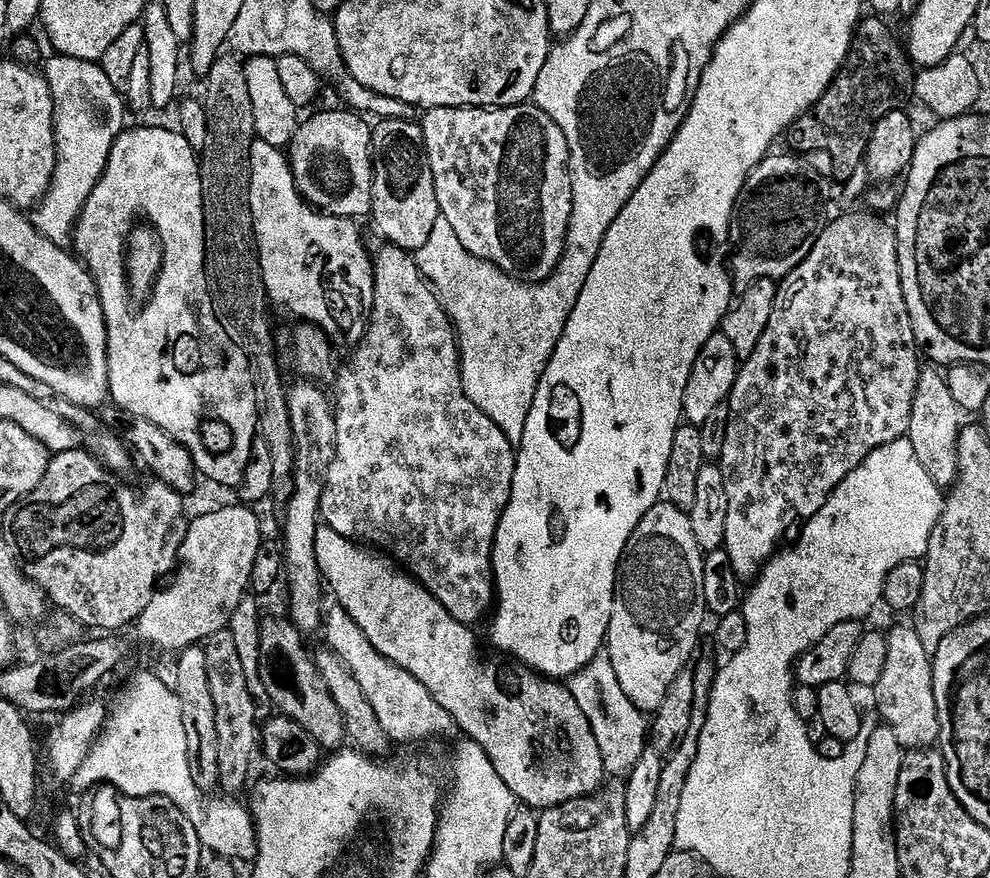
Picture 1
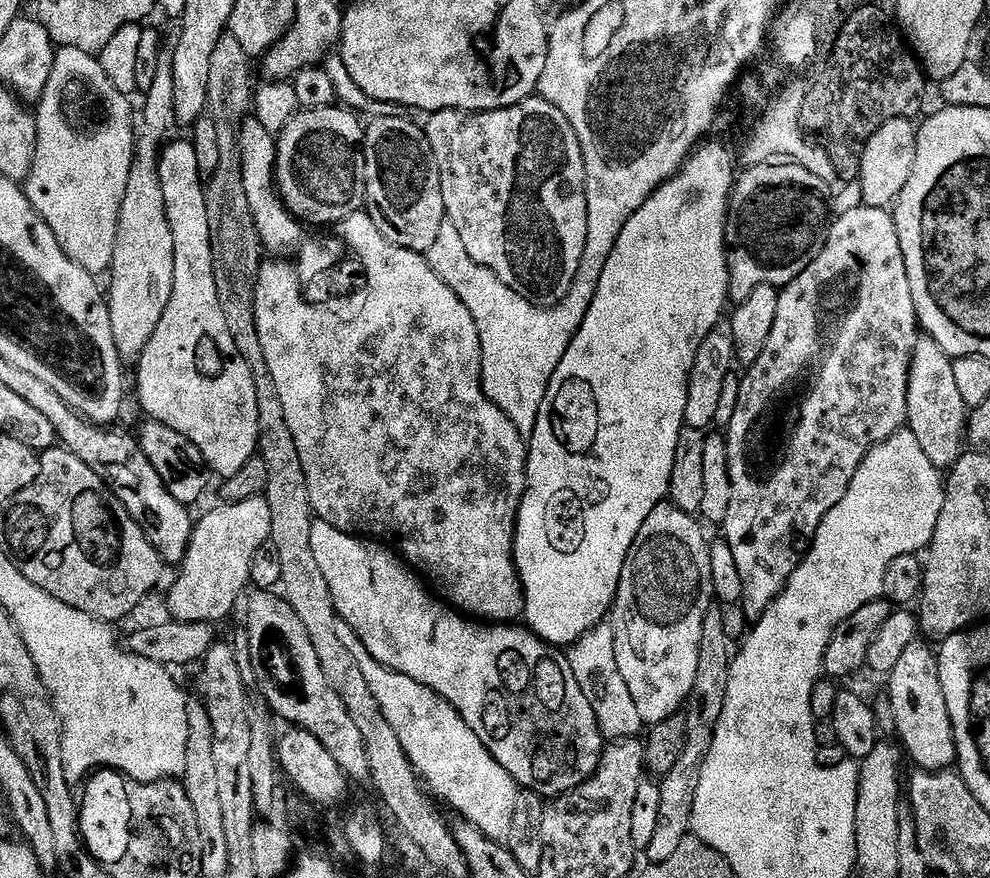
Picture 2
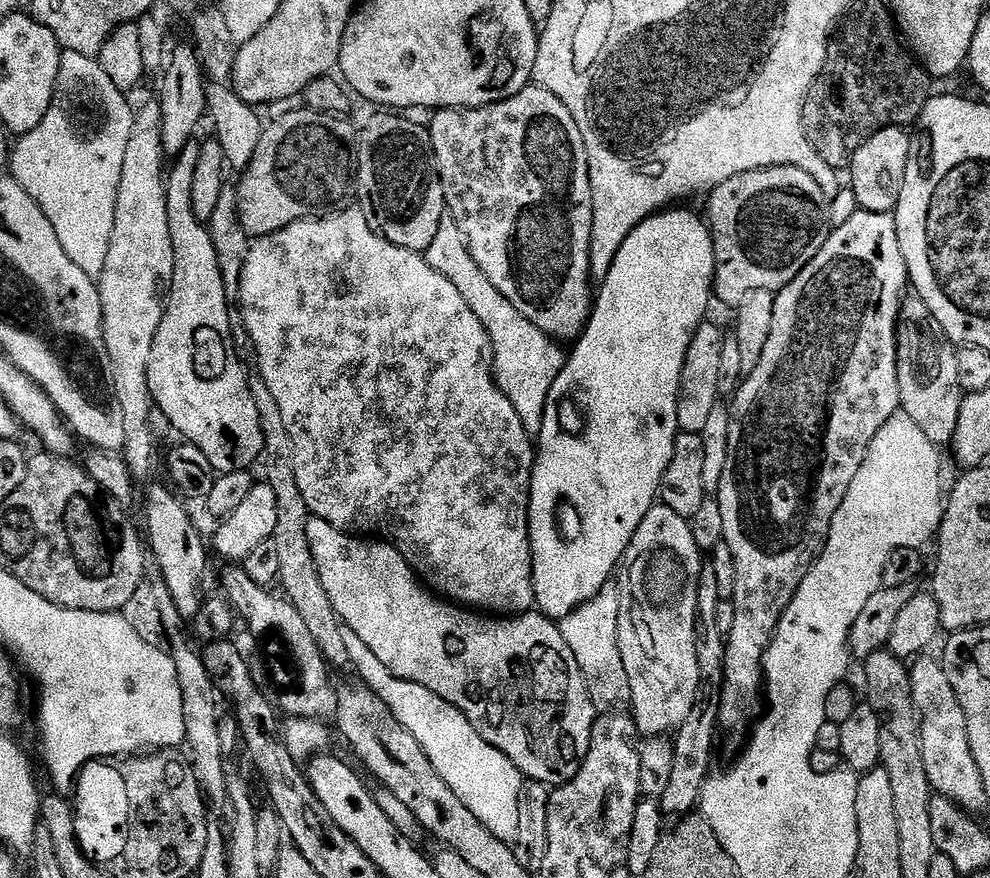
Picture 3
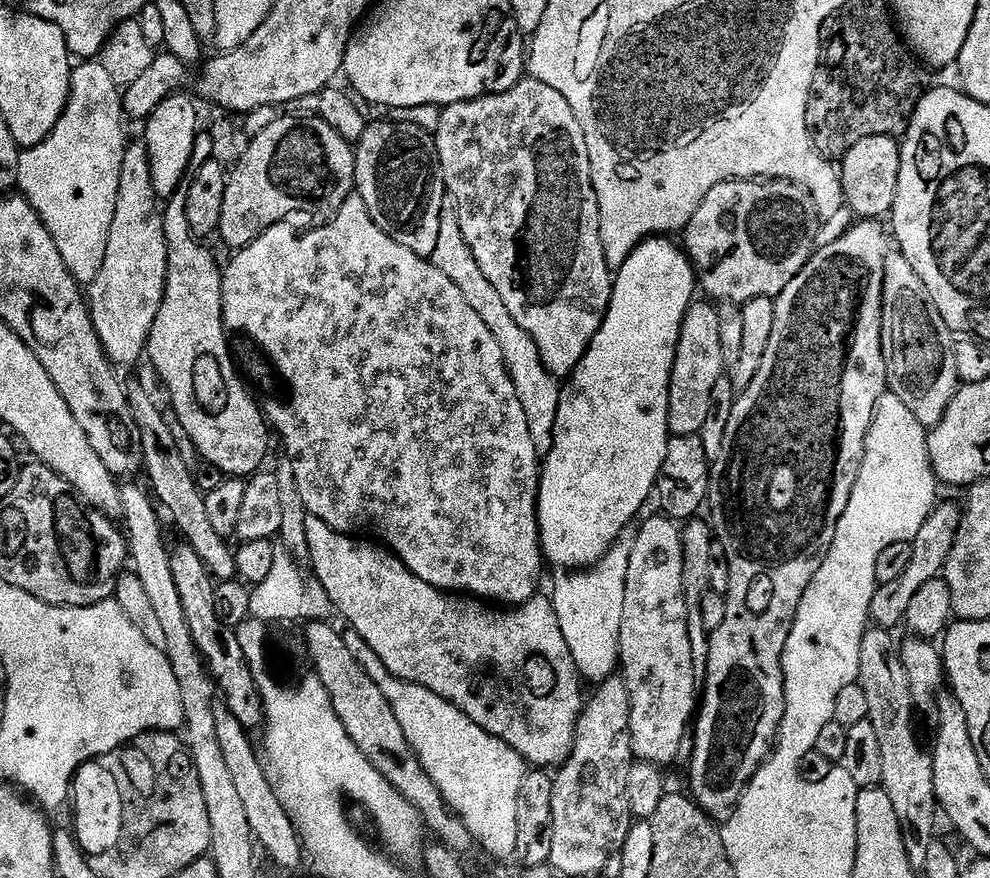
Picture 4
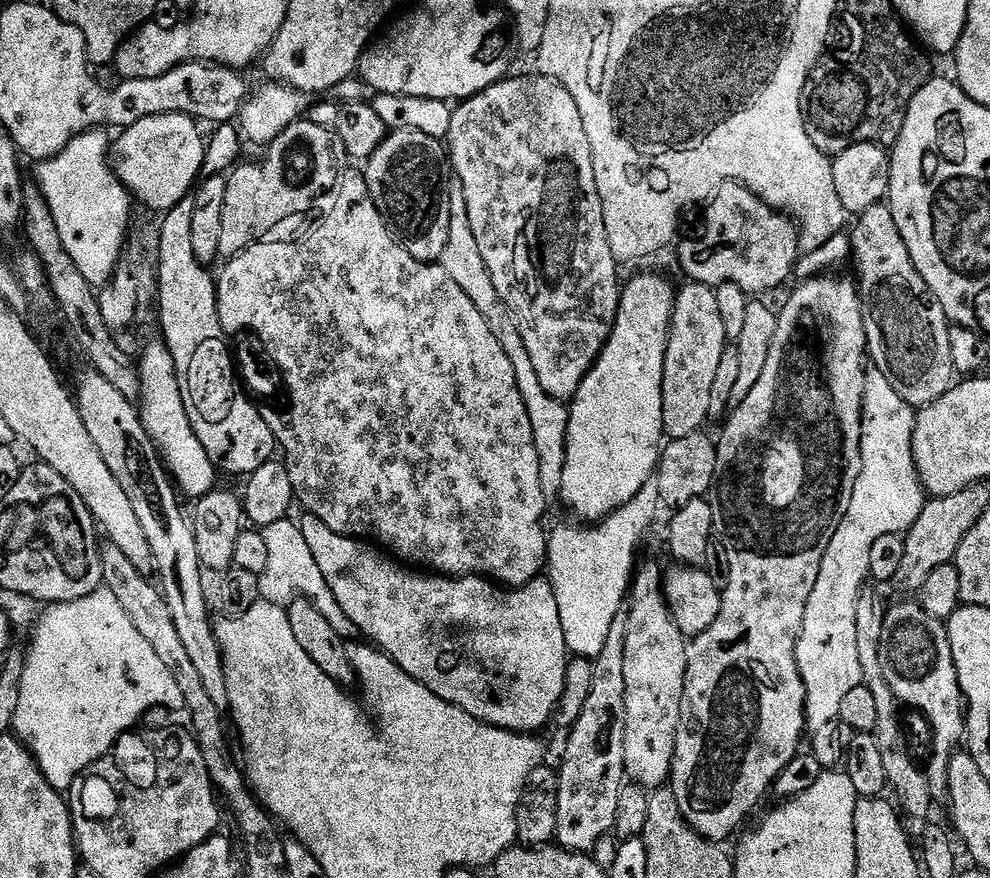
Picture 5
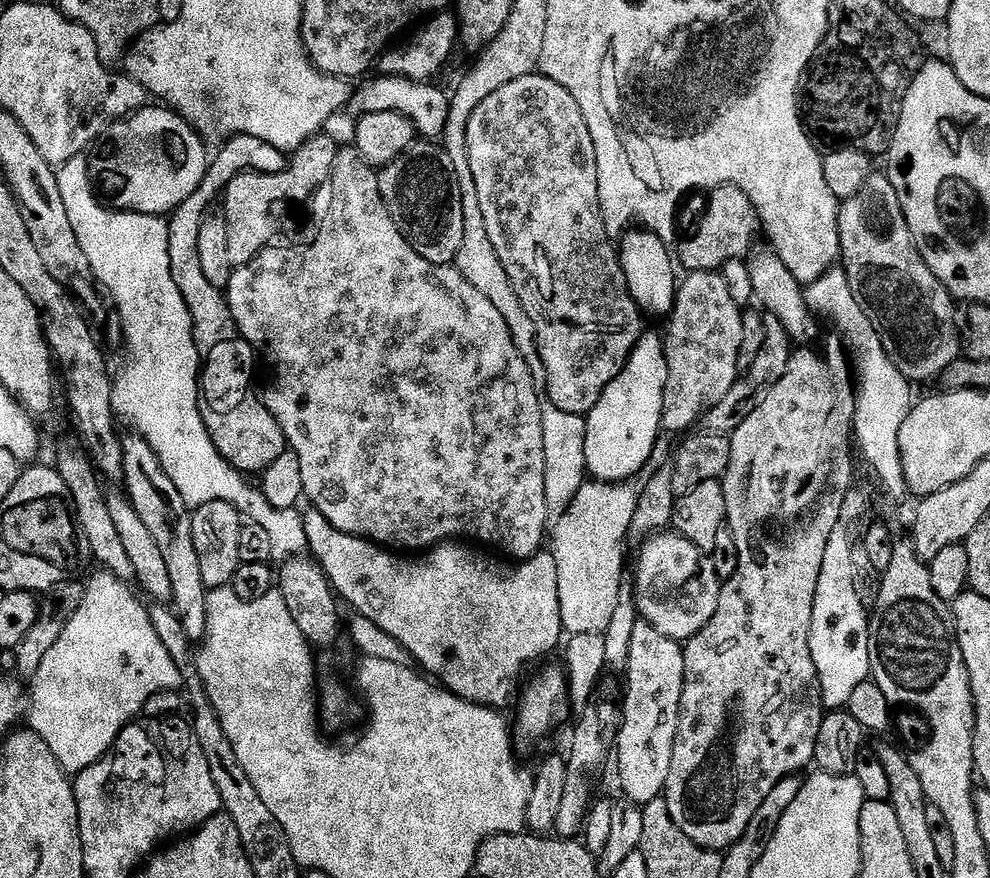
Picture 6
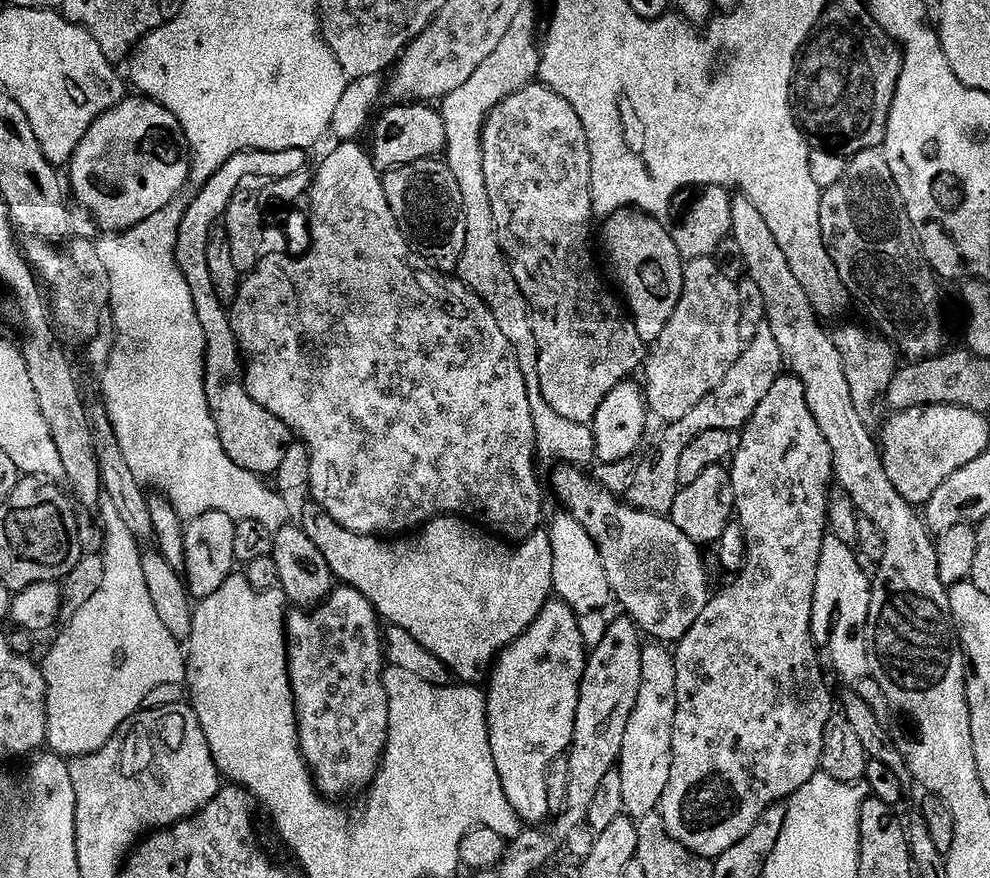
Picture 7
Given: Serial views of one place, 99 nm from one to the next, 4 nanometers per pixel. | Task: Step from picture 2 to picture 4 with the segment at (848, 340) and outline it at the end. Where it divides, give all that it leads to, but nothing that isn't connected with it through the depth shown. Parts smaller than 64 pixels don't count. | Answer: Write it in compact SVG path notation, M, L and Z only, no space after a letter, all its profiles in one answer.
M861 219L859 222L853 223L846 234L842 234L842 238L838 238L838 242L830 242L825 248L817 248L812 253L808 264L799 274L790 282L790 286L786 286L786 290L782 290L782 294L775 297L776 309L774 310L774 331L770 334L770 346L766 346L766 354L762 354L762 366L758 366L758 374L754 374L754 382L750 382L750 386L746 386L736 397L736 405L733 406L733 413L730 414L729 425L726 426L725 444L722 450L722 456L711 465L710 479L708 481L708 498L706 501L707 507L712 507L712 516L710 515L710 523L714 529L714 536L717 541L720 541L725 546L725 556L729 564L729 590L726 595L726 618L722 618L722 626L711 629L708 637L708 650L706 653L706 661L708 660L708 677L703 677L702 680L702 699L698 704L698 715L694 720L694 736L696 732L696 741L692 744L692 766L688 770L688 784L692 787L690 791L691 799L695 800L696 805L708 813L713 818L723 817L725 814L731 813L736 807L740 796L744 793L744 788L754 778L754 774L768 759L773 748L776 747L776 740L780 736L780 727L782 726L782 718L784 717L784 671L782 670L782 654L786 646L786 638L790 638L790 630L794 618L798 614L798 606L802 602L802 598L806 594L806 590L810 586L810 582L814 582L814 574L818 574L818 570L822 566L822 562L826 558L826 554L830 550L830 546L834 542L834 534L838 526L838 518L842 518L842 510L846 510L846 502L850 502L850 494L854 490L854 482L858 482L858 474L860 467L864 465L864 451L866 450L866 438L868 431L872 425L872 419L876 413L876 404L884 397L884 393L889 391L888 375L886 374L886 358L882 354L882 282L884 281L884 271L886 270L886 258L890 251L890 236L886 231L885 225L879 219Z

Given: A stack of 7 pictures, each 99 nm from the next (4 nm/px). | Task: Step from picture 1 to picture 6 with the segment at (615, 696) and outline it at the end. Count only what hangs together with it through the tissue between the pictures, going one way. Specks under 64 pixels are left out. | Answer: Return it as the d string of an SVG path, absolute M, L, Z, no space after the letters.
M636 478L627 482L585 482L572 505L559 513L560 521L557 524L555 521L551 529L550 551L558 562L558 602L568 636L602 634L610 626L610 618L614 618L614 609L622 595L620 587L624 584L624 543L630 540L641 487Z

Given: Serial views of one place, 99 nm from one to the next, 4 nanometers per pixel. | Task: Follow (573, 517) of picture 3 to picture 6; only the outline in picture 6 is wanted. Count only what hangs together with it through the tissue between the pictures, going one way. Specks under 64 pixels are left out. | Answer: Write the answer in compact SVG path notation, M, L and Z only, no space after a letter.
M661 333L639 337L619 374L605 386L594 407L586 413L587 475L596 482L627 482L639 477L648 464L656 439L662 436L660 415L664 401L666 358Z

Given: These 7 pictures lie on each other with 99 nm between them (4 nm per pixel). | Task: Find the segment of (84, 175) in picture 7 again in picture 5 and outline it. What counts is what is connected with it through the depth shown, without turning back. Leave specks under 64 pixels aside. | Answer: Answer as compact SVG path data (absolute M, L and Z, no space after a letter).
M177 112L158 114L134 122L114 140L112 171L137 201L157 214L169 212L178 202L189 199L205 171L206 140L200 137L201 125L191 116Z

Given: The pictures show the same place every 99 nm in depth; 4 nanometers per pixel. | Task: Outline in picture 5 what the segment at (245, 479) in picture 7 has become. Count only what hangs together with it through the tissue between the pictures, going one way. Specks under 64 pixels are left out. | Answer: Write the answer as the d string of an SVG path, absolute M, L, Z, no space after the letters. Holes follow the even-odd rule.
M93 130L83 132L76 136L56 156L48 160L39 161L35 165L35 187L46 198L46 206L50 206L50 214L54 214L54 226L58 226L58 234L62 238L62 246L66 246L66 254L74 258L74 266L94 286L107 285L112 279L112 273L116 271L122 260L122 253L126 248L126 233L129 231L128 219L132 216L133 197L130 195L124 183L122 183L112 171L110 163L110 136L107 131ZM163 342L148 344L144 353L138 356L140 371L140 398L138 408L144 429L152 435L152 441L169 471L185 497L199 498L217 487L218 469L206 454L202 442L198 442L198 434L194 434L194 426L190 426L190 418L186 414L186 406L182 402L180 389L180 372L177 357ZM285 518L262 529L266 538L266 546L270 553L272 567L260 577L261 601L287 606L297 598L311 602L316 609L330 622L330 626L340 628L346 621L346 610L338 606L338 598L334 598L334 590L326 586L326 578L322 578L322 570L318 570L318 562L314 562L314 553L306 538L302 538L302 530L295 519Z

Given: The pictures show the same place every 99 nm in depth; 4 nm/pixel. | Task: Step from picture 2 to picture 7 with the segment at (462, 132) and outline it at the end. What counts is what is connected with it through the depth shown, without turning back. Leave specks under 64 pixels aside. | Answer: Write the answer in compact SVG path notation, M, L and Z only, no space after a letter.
M533 82L503 100L498 107L488 116L484 124L484 137L482 138L482 166L486 170L486 190L490 194L493 206L494 226L497 230L497 240L504 259L508 261L508 269L518 282L522 294L528 299L528 311L533 338L536 339L537 362L535 379L540 379L540 392L544 395L543 403L554 410L554 414L562 414L562 418L570 418L570 422L591 425L598 414L598 406L614 390L614 386L625 383L631 372L639 373L646 360L646 343L638 336L635 322L630 318L629 309L622 303L621 297L611 292L604 285L600 272L596 269L596 260L592 257L592 159L590 158L590 142L586 138L586 130L582 126L582 118L574 114L574 106L562 98L554 90L550 90L542 82Z

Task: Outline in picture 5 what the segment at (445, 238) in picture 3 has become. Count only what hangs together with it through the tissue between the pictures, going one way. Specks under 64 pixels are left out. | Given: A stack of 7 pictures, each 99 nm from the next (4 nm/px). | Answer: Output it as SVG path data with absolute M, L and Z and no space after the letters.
M459 190L453 191L450 202L450 238L446 238L446 250L442 250L438 261L441 268L466 290L466 298L478 306L478 314L486 318L486 326L494 330L494 338L502 342L502 350L506 350L506 358L514 366L514 378L518 378L518 390L522 390L522 398L526 402L526 410L530 414L530 426L534 426L534 446L538 450L538 462L542 474L542 494L545 501L556 502L562 490L562 466L566 466L566 430L568 429L568 408L565 401L555 400L546 390L542 390L542 382L538 382L538 374L534 374L534 366L530 362L530 354L526 354L526 342L522 342L522 334L512 317L512 311L498 298L498 290L494 290L494 278L490 278L490 270L486 270L486 261L478 250L478 242L474 239L474 230L470 230L470 217L466 214L466 198Z

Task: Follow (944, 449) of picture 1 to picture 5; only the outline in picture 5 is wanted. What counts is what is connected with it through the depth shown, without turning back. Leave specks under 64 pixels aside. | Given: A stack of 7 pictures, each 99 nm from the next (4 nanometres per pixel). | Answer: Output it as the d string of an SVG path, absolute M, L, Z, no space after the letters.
M887 203L870 206L860 213L856 222L850 228L851 259L856 260L855 275L860 299L864 301L871 363L906 403L919 410L945 396L953 387L950 321L942 310L942 302L934 298L930 286L918 274Z

